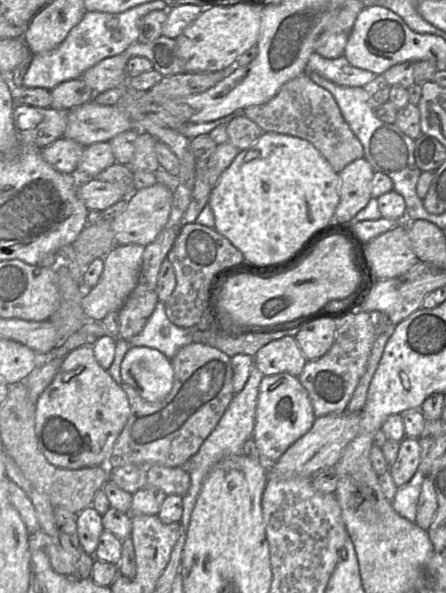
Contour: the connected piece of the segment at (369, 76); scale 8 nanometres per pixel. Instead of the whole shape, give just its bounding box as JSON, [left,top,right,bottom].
[305,52,378,87]

